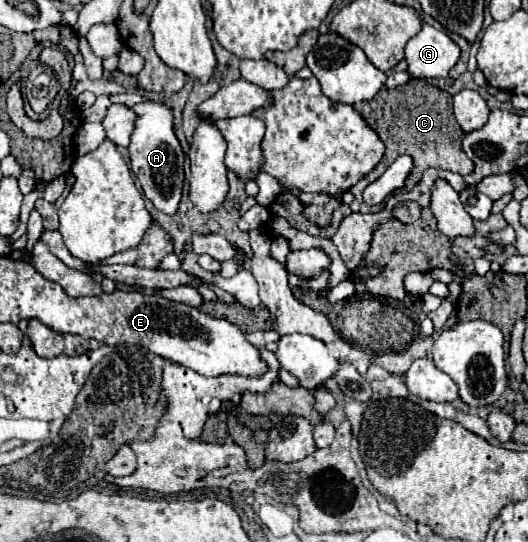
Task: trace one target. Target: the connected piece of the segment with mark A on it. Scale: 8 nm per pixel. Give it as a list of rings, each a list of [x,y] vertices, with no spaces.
[[[151,100],[133,106],[133,110],[139,114],[135,132],[131,136],[129,152],[131,152],[131,164],[133,174],[141,182],[143,194],[153,202],[153,206],[169,216],[177,212],[179,200],[181,200],[181,188],[183,188],[183,150],[181,144],[173,132],[173,116],[171,108],[165,106],[165,102]]]

